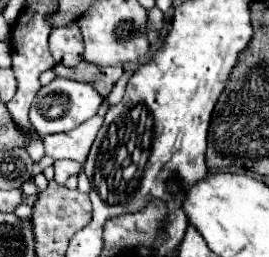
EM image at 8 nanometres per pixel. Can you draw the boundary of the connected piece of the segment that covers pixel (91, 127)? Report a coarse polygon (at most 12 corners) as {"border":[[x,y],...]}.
{"border":[[94,115],[74,131],[42,137],[46,155],[84,163],[100,127]]}

